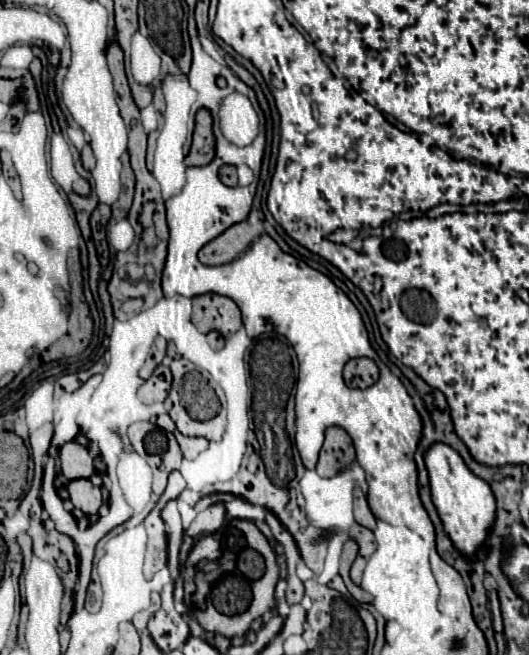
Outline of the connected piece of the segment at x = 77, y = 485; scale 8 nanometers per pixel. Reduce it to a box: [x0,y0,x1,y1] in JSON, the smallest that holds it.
[69,479,101,517]

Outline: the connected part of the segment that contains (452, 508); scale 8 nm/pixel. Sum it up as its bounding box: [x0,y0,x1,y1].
[425,443,495,557]

